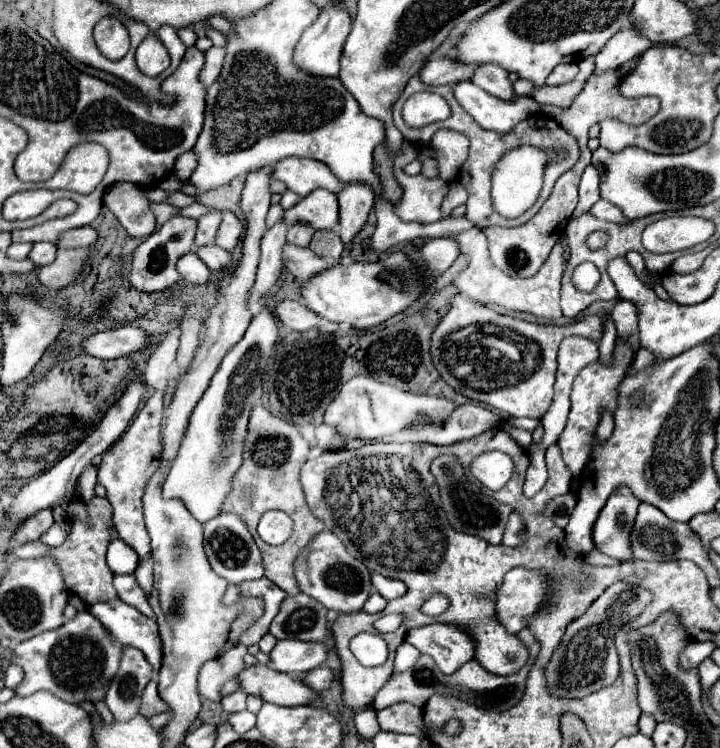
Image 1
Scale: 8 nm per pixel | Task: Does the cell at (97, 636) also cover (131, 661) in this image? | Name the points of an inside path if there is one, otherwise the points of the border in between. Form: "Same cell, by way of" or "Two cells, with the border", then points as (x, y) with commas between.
Two cells, with the border (105, 701), (107, 689), (119, 668), (121, 645)

